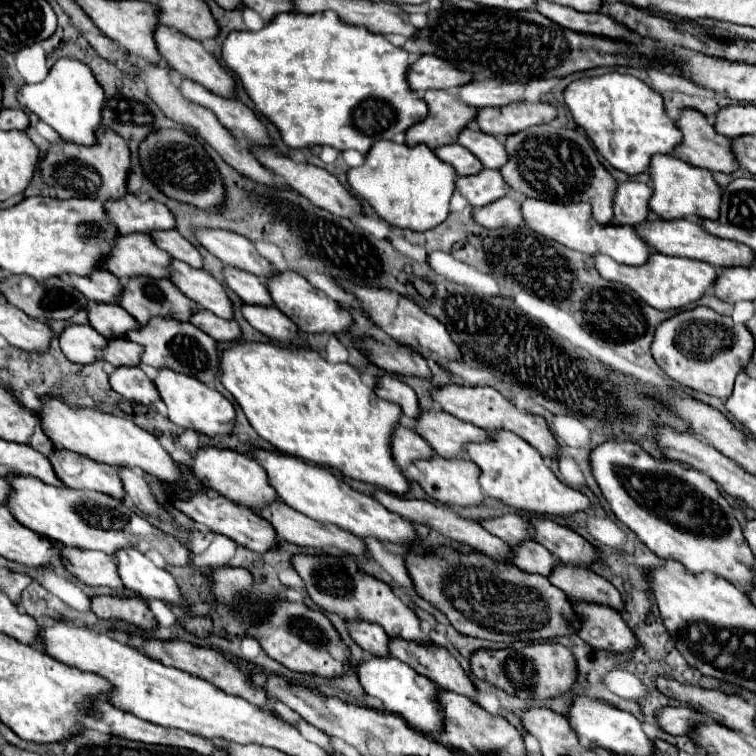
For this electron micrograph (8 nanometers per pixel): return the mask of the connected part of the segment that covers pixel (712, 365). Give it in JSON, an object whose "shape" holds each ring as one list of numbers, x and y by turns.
{"shape":[[706,306,682,310,676,316,664,320,656,328,652,356,656,364,676,382,692,390,728,398,734,386,734,378,742,372,754,354,754,336,744,324,736,324,730,316,722,316]]}

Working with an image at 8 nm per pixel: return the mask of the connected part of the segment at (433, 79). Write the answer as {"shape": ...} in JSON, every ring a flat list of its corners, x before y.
{"shape":[[424,54,422,58,418,58,408,70,408,84,412,90,420,94,430,88,452,90,472,80,474,76,470,76,468,72,462,72,452,64,446,64,446,60,430,54]]}

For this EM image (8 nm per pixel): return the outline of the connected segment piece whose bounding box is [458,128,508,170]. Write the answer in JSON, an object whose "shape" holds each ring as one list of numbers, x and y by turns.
{"shape":[[472,128,462,130,458,144,468,148,484,164,484,168,490,168,490,170,500,170,508,160,504,142,480,130,472,130]]}

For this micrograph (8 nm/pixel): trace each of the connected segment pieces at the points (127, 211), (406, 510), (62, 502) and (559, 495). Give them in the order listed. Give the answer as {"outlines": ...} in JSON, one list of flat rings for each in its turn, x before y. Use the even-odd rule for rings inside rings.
{"outlines":[[[126,194,122,200,104,200,102,204,120,234,174,228,172,212,156,200,140,200,134,194]],[[376,490,374,492,374,498,380,500,384,504,384,508,388,508,390,512,398,514,398,516,404,516,406,520,410,522,418,522,418,524,424,524,432,530,438,530,440,534,452,538,452,540,458,540,462,544,468,544,472,550,478,550,478,552,484,552,488,554,490,558,496,558,496,560,504,560,508,554,510,554,510,546,504,544,502,540,498,540,496,536,492,536,490,532,486,532,478,522,474,520,468,520,468,518,462,518,460,514,456,514,452,508,446,508,442,504,434,504,434,502,428,502,428,500,418,500,418,498,404,498,404,496,390,496,390,492,382,492,382,490]],[[8,474,6,482,10,484,10,496,6,500,6,506,10,508,12,516,26,528,38,532,40,536,46,536,48,540,58,540,64,546,78,546,84,550,102,550,106,554,114,554,122,548,138,548,140,552,156,548,172,566,190,564,190,550,186,546,174,540,174,536,154,528,148,520,132,512,120,500,92,490,48,486,32,476],[110,516,120,518,124,526,120,530,110,528]],[[490,432,486,442,470,442,466,444,466,456,480,468,480,486,484,490,486,496,492,496,512,508,516,508,518,512,524,514,536,514,536,516,544,516,544,514,556,514,556,516,564,516,564,514,572,514,578,510,586,510,590,506,590,500,562,484,554,472,546,466,544,458,538,454,538,450,534,450,528,442,524,442,520,436,512,434,512,432]]]}

